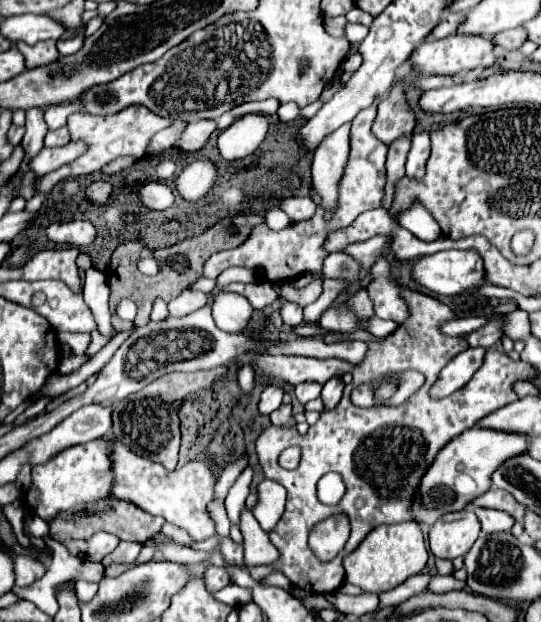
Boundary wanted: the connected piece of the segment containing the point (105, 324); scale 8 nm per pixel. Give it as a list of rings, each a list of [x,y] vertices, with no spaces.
[[[88,269],[84,275],[84,287],[82,287],[84,299],[88,307],[92,309],[98,331],[104,335],[113,338],[115,329],[110,325],[110,311],[108,311],[108,283],[106,275],[98,269]]]

